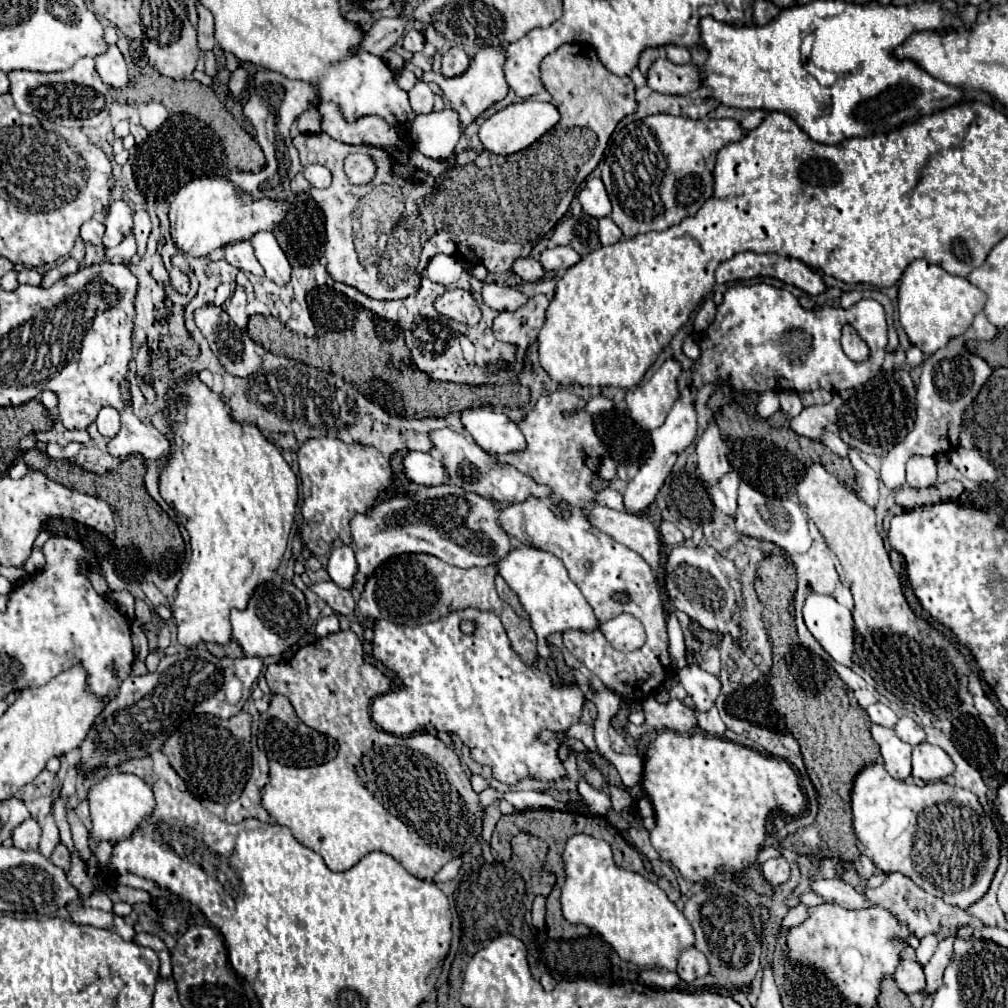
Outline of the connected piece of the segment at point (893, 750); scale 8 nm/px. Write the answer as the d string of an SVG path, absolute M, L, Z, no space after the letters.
M873 726L871 734L881 746L881 756L887 772L895 780L907 780L911 776L911 746L897 738L895 730Z

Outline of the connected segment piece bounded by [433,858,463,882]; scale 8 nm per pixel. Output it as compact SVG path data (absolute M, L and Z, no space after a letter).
M455 858L455 860L447 862L447 864L445 864L437 874L435 874L433 880L435 880L435 882L449 882L449 880L453 880L453 878L457 876L461 864L463 864L463 858Z

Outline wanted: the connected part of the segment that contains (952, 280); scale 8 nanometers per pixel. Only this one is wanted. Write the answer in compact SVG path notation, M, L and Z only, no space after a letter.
M915 260L907 266L899 282L899 322L911 344L931 356L939 348L947 346L951 338L965 334L965 330L973 324L975 314L983 310L985 300L985 292L973 286L967 278L953 276L941 266L933 266L925 260Z

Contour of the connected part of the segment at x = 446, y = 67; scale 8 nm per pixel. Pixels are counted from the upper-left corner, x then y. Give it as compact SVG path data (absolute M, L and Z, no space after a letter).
M451 48L443 54L443 76L461 76L469 68L469 56L461 48Z

